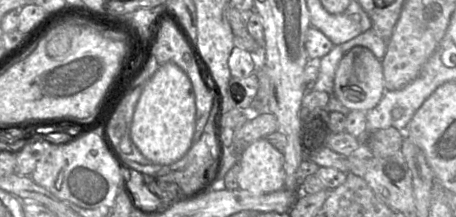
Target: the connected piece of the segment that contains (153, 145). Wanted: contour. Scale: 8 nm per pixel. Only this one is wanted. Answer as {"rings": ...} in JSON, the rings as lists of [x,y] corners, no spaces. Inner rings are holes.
{"rings":[[[173,63],[160,65],[144,87],[131,123],[131,138],[151,163],[169,165],[180,160],[193,143],[195,94],[186,73]]]}

